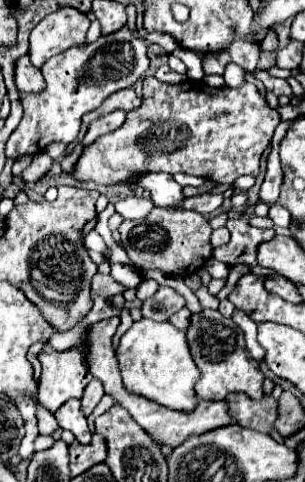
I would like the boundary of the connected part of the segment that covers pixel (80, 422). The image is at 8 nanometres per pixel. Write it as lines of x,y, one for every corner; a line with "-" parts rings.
70,400
66,402
66,406
60,406
56,410
56,420
58,424
64,428
64,430
70,430
78,442
82,444
88,444
92,434
90,434
90,428
88,428
88,422
80,410
80,400

